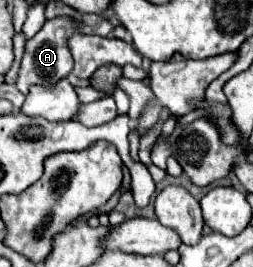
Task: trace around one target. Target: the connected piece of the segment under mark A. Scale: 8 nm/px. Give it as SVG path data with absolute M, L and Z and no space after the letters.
M58 17L58 19L50 19L46 21L46 25L26 43L24 49L24 57L22 57L22 65L20 65L20 73L16 79L16 87L26 95L28 89L32 85L42 85L42 87L52 87L54 83L58 83L62 77L66 77L72 67L74 67L74 59L72 53L68 49L68 37L72 33L76 33L74 29L76 25L70 19Z

